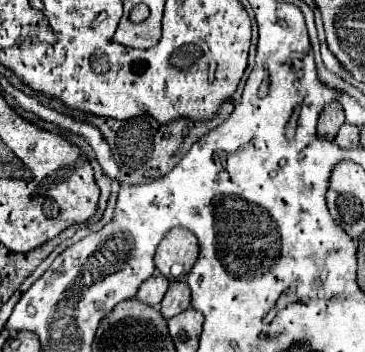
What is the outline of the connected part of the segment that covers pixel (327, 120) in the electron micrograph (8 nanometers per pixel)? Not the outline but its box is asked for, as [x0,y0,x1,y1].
[318,103,344,141]

